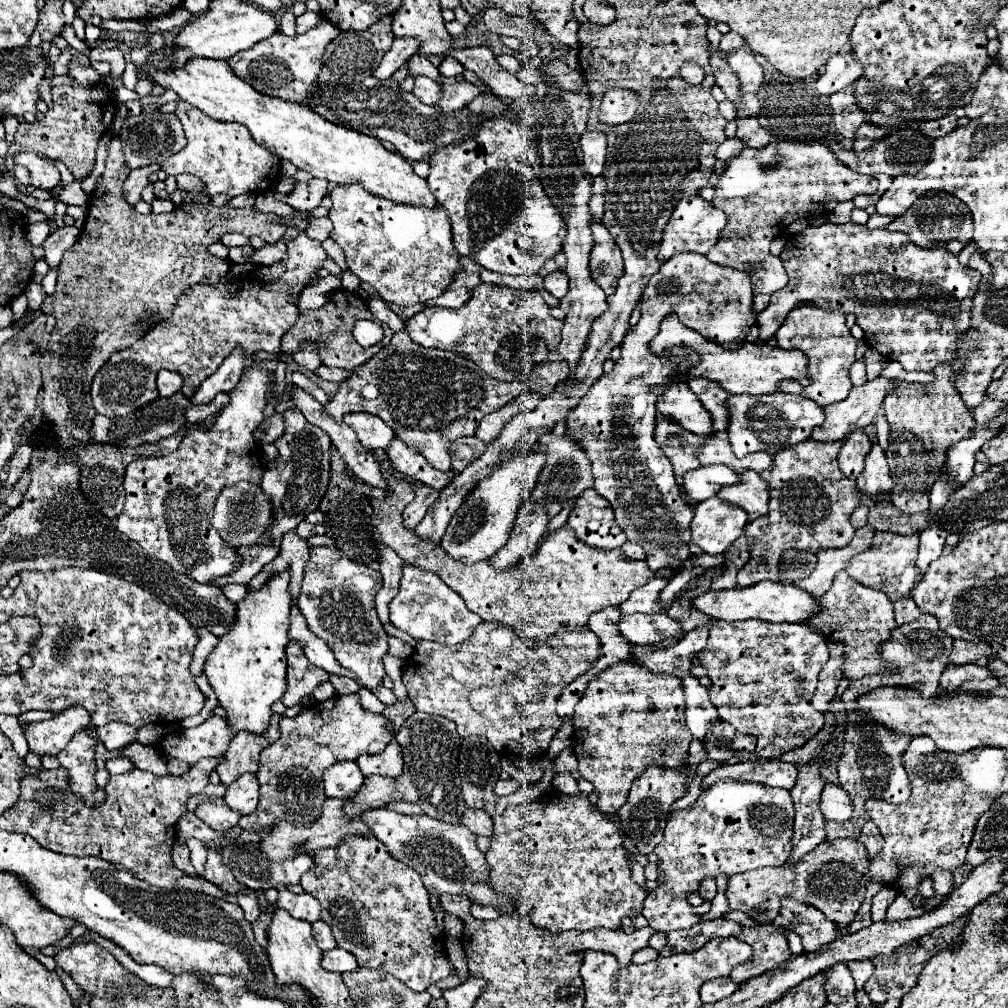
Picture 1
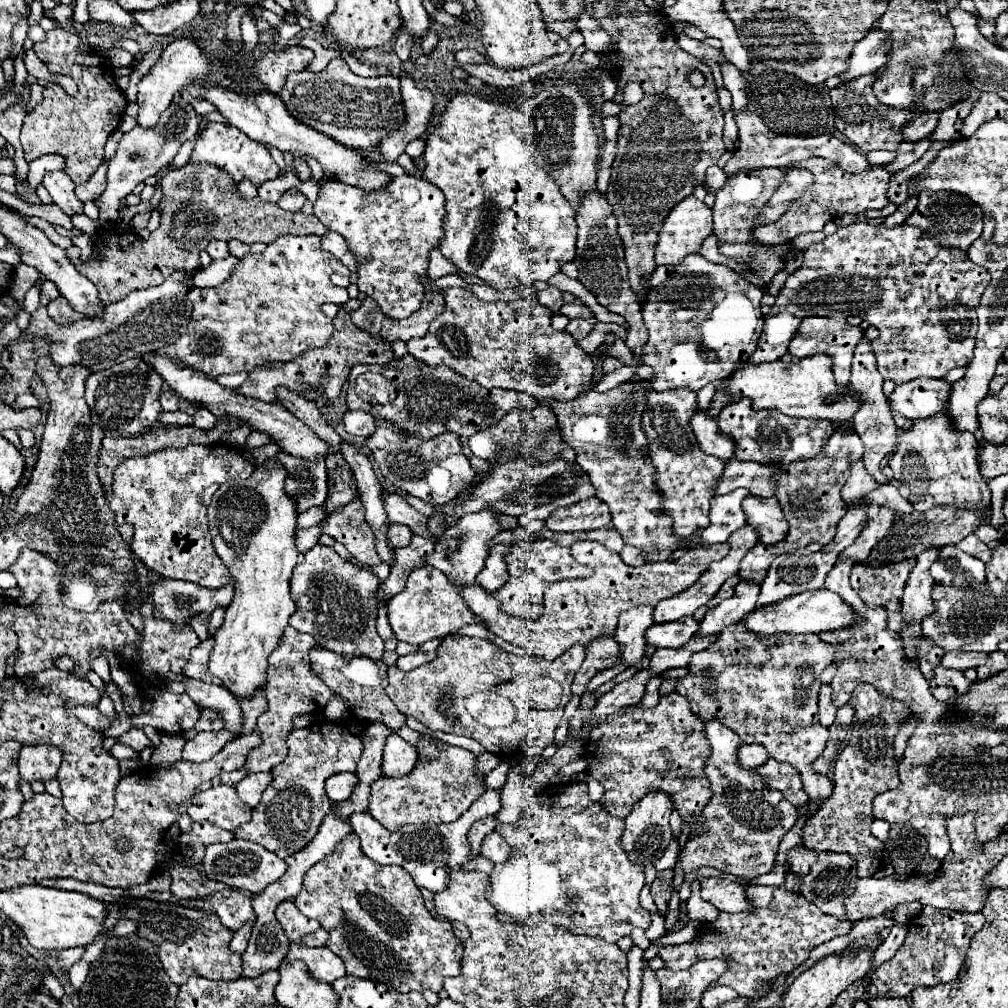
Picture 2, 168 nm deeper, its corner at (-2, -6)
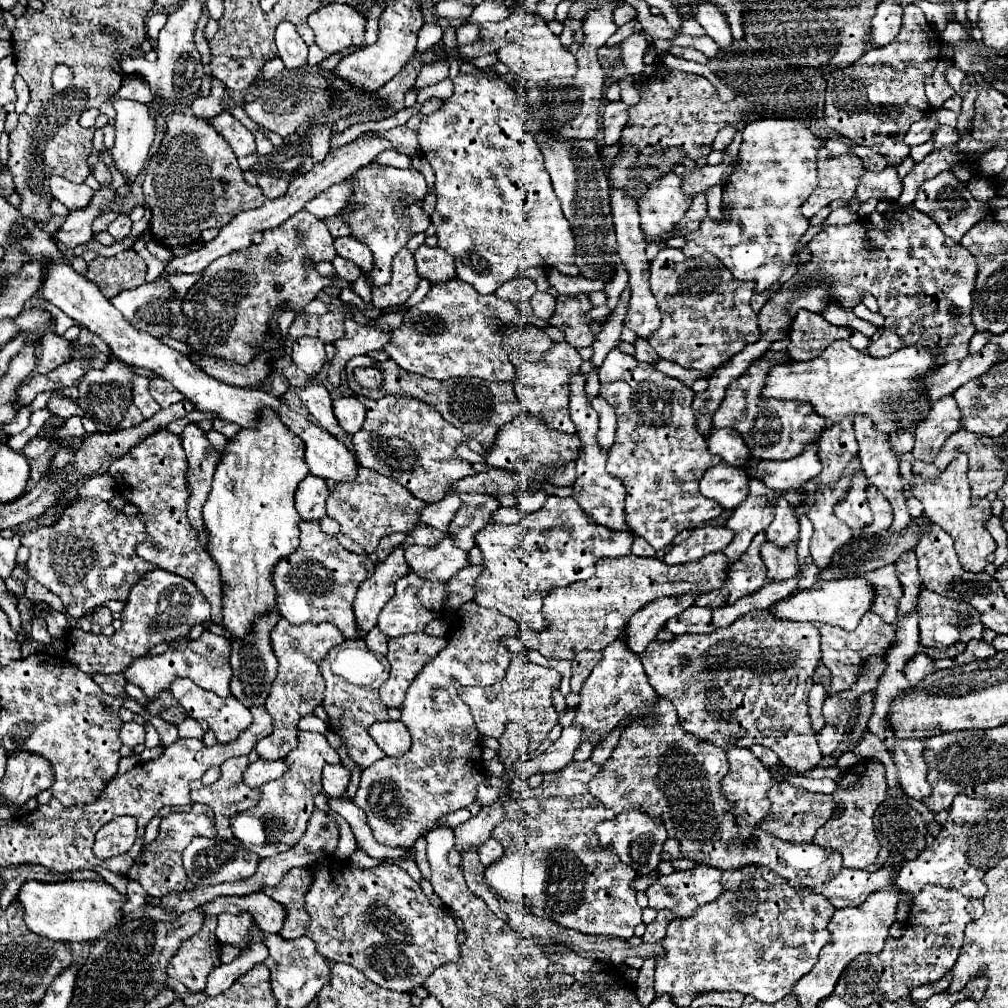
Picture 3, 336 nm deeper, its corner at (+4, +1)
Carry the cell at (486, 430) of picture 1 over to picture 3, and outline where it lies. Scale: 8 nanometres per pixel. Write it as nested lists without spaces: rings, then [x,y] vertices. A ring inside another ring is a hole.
[[[517,415],[517,419],[511,419],[501,431],[497,433],[493,451],[487,453],[487,465],[507,469],[507,471],[519,471],[519,473],[535,473],[539,469],[549,469],[549,467],[561,467],[569,461],[577,461],[581,449],[581,439],[579,435],[567,435],[567,433],[557,433],[549,431],[539,419],[533,419],[533,415]]]

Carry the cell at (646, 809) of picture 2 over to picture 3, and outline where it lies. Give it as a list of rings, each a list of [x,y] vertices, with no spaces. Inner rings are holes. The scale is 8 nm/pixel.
[[[623,811],[617,815],[617,819],[601,821],[595,827],[595,833],[599,837],[601,849],[619,855],[619,859],[625,865],[633,867],[639,875],[645,875],[657,869],[661,861],[661,847],[663,847],[663,841],[667,839],[665,827],[661,827],[661,819],[653,819],[649,815],[643,815],[641,811]]]

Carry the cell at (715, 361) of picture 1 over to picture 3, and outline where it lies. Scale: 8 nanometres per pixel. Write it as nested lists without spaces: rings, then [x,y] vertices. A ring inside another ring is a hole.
[[[923,339],[921,343],[903,347],[885,359],[877,359],[869,353],[853,349],[845,341],[837,341],[831,343],[817,359],[805,363],[777,363],[767,375],[763,397],[809,401],[813,403],[817,415],[825,417],[829,423],[837,423],[843,417],[871,415],[875,429],[891,435],[901,427],[913,429],[919,421],[927,419],[931,399],[919,379],[927,377],[939,367],[939,353],[941,349],[933,341]]]

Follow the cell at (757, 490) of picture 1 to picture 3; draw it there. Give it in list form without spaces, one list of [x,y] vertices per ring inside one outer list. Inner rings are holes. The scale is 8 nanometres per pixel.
[[[785,497],[777,501],[773,527],[767,527],[765,533],[769,535],[769,541],[775,543],[779,549],[791,547],[793,543],[799,541],[799,519],[793,515]]]

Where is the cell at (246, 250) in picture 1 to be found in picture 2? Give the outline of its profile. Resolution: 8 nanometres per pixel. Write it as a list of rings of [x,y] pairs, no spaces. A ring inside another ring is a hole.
[[[211,242],[211,244],[207,246],[207,254],[209,254],[213,260],[231,256],[231,254],[229,254],[229,246],[227,246],[227,242]]]

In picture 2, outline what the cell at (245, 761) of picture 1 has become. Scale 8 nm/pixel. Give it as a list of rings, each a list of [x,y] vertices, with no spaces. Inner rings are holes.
[[[287,626],[275,654],[271,654],[271,666],[267,672],[267,690],[265,690],[269,710],[257,718],[255,732],[261,736],[261,744],[249,752],[247,762],[243,766],[249,774],[269,772],[271,766],[283,762],[287,756],[287,734],[293,730],[291,718],[297,714],[307,714],[315,712],[317,708],[323,708],[333,696],[333,690],[311,672],[311,664],[307,658],[311,646],[317,646],[317,642],[309,634],[297,632],[291,626]]]

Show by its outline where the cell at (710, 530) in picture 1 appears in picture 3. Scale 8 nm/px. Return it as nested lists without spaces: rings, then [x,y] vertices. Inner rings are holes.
[[[719,461],[715,467],[705,471],[701,479],[701,493],[721,503],[723,509],[733,509],[741,499],[747,499],[749,475],[741,467]]]

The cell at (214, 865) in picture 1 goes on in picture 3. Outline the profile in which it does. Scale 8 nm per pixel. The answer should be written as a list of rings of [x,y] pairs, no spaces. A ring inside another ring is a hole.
[[[219,915],[219,925],[215,935],[221,945],[247,949],[251,943],[251,937],[249,937],[251,925],[253,925],[253,919],[249,919],[249,915]]]

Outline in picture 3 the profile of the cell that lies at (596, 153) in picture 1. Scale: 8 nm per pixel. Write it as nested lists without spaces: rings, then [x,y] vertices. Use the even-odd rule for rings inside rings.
[[[611,101],[605,105],[605,113],[603,113],[603,141],[605,141],[605,145],[613,145],[619,141],[621,131],[629,121],[627,109],[629,109],[629,105],[625,105],[623,101]]]

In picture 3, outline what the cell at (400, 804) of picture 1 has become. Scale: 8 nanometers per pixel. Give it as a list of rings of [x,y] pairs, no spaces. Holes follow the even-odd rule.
[[[475,601],[463,603],[463,615],[459,621],[451,627],[447,635],[447,647],[439,651],[439,655],[429,661],[419,675],[413,679],[413,683],[407,689],[407,695],[401,705],[401,721],[407,725],[407,729],[413,735],[413,745],[405,755],[401,757],[385,757],[373,767],[367,767],[361,771],[361,781],[357,789],[357,805],[367,813],[367,825],[373,831],[373,837],[387,847],[413,847],[413,843],[435,825],[439,827],[441,817],[447,813],[459,811],[463,807],[469,807],[475,799],[477,785],[485,779],[483,777],[483,759],[479,747],[479,731],[475,727],[473,715],[469,707],[459,699],[457,689],[461,685],[491,685],[499,683],[505,677],[505,669],[511,661],[511,651],[503,645],[503,639],[507,635],[519,635],[517,625],[513,619],[505,617],[497,609],[485,609],[479,607]]]

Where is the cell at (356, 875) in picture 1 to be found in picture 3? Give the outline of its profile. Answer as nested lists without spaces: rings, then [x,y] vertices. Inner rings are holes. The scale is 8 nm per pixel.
[[[321,857],[313,863],[313,877],[313,887],[305,895],[305,911],[311,919],[305,935],[315,941],[317,953],[323,957],[335,963],[349,963],[363,971],[369,981],[393,991],[411,991],[419,987],[437,967],[461,957],[457,943],[459,931],[453,917],[445,915],[443,909],[433,907],[421,891],[421,885],[391,861],[385,861],[369,871],[361,871],[349,861],[341,863],[333,857]]]

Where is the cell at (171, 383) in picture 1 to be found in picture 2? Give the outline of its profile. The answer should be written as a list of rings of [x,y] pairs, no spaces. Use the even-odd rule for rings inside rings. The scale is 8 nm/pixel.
[[[167,390],[167,392],[161,392],[161,406],[165,412],[175,412],[179,410],[179,396],[173,392],[173,390]]]

